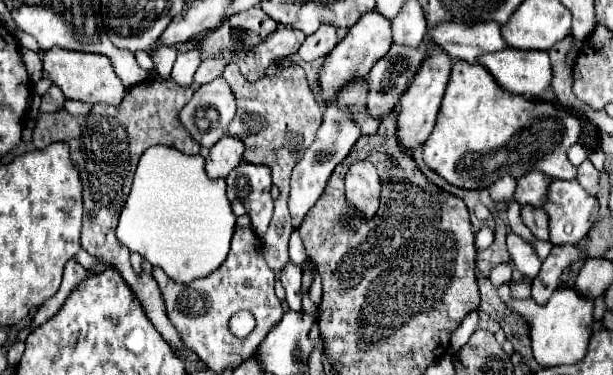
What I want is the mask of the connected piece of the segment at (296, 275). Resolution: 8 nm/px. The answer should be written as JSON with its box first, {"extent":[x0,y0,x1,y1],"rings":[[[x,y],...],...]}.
{"extent":[281,262,301,312],"rings":[[[287,262],[281,270],[281,284],[287,292],[287,304],[291,310],[301,312],[301,268],[293,262]]]}

